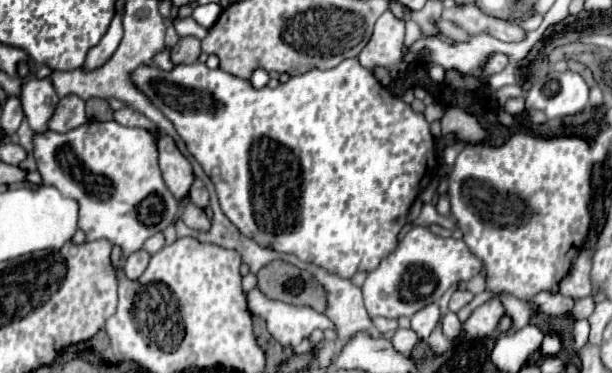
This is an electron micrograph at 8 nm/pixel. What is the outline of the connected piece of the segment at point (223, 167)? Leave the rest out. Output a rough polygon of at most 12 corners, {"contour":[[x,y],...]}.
{"contour":[[357,58],[277,88],[195,62],[133,82],[223,214],[341,278],[437,172]]}

